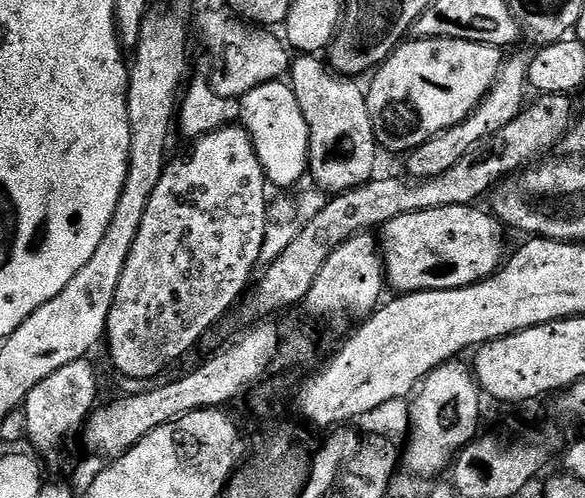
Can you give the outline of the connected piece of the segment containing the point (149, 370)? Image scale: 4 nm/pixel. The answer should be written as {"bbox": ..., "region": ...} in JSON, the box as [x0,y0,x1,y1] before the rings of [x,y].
{"bbox":[104,125,268,379],"region":[[[241,125],[222,127],[218,131],[210,131],[202,136],[193,147],[194,152],[191,153],[187,163],[167,162],[166,172],[160,177],[160,185],[156,185],[152,198],[148,200],[148,209],[144,209],[144,221],[140,221],[136,241],[132,241],[132,253],[128,253],[128,261],[124,265],[124,273],[120,277],[120,285],[116,289],[116,297],[112,301],[112,309],[106,322],[104,339],[107,344],[110,342],[110,359],[114,362],[115,369],[130,379],[154,379],[165,367],[172,366],[181,355],[188,354],[201,341],[202,334],[241,297],[254,267],[259,266],[258,258],[261,246],[264,245],[268,222],[268,214],[266,215],[268,180],[250,134]]]}

